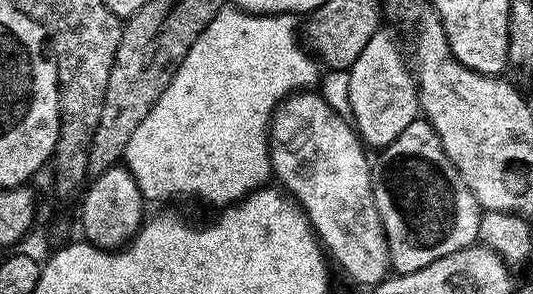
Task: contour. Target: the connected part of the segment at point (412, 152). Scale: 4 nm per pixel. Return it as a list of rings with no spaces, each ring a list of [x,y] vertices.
[[[425,118],[414,119],[412,125],[408,125],[408,129],[400,133],[400,137],[396,137],[396,141],[381,148],[377,155],[370,172],[372,197],[376,201],[376,213],[380,213],[380,225],[384,225],[391,268],[399,276],[422,271],[424,265],[438,263],[440,257],[448,257],[460,249],[475,246],[480,214],[478,202],[468,185],[464,185],[452,161],[448,161],[448,153],[444,153],[444,145],[440,145],[436,129],[432,129],[432,125]]]

